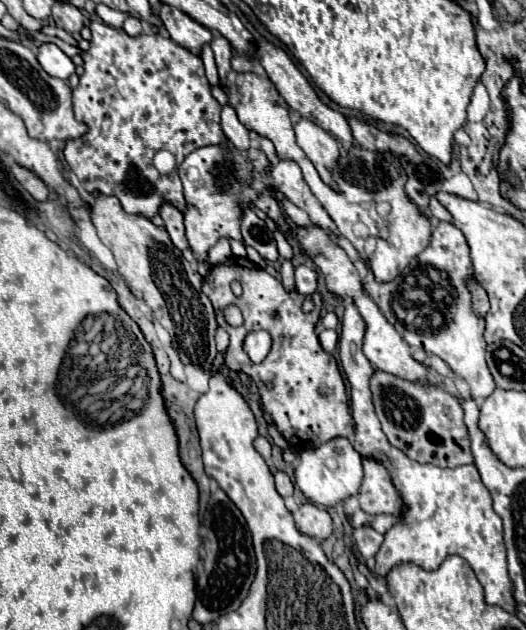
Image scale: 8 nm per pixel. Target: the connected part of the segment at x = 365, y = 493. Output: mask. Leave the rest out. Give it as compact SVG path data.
M363 458L363 484L359 490L361 510L365 514L403 514L405 504L395 488L389 468L379 458Z

